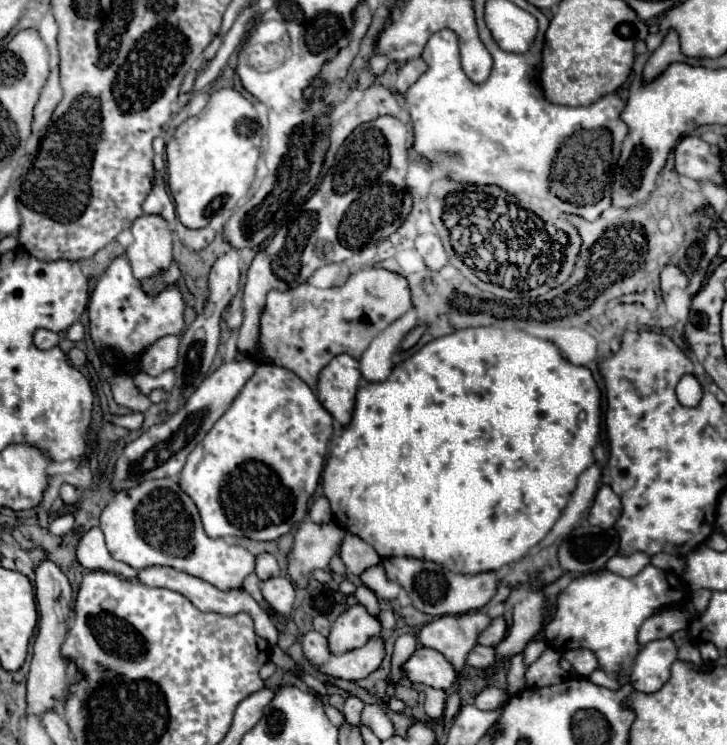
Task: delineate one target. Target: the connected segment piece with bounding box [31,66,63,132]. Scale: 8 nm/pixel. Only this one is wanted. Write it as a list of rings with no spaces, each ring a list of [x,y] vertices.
[[[55,66],[55,68],[51,70],[51,76],[49,76],[47,84],[43,86],[43,90],[41,90],[41,94],[39,94],[37,104],[35,104],[33,124],[31,124],[33,132],[41,130],[41,128],[49,122],[49,118],[51,118],[55,106],[61,102],[61,98],[63,98],[63,90],[61,90],[61,86],[59,86],[59,68]]]

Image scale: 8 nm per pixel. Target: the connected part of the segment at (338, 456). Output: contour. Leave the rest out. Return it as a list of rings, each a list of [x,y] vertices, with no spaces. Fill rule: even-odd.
[[[491,326],[465,328],[461,332],[441,336],[397,364],[385,382],[363,382],[359,386],[355,414],[349,426],[345,426],[341,434],[335,436],[329,444],[329,458],[321,476],[323,494],[329,500],[337,522],[347,532],[353,532],[371,544],[383,558],[411,556],[431,560],[457,574],[481,574],[499,570],[505,564],[521,560],[545,538],[569,502],[577,486],[577,478],[593,464],[593,448],[599,434],[599,398],[601,394],[591,376],[591,370],[585,366],[569,364],[549,340],[535,338],[517,330],[505,332]]]

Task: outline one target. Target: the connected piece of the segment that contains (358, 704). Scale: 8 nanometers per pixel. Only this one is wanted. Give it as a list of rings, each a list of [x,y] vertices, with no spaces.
[[[347,696],[347,698],[345,698],[345,708],[343,708],[345,720],[347,720],[349,724],[359,726],[359,714],[361,714],[363,706],[365,706],[365,704],[363,704],[359,698],[355,698],[355,696]]]

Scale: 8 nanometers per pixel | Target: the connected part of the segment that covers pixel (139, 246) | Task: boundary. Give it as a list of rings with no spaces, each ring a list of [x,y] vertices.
[[[139,216],[133,226],[133,242],[127,246],[125,256],[131,262],[133,276],[145,280],[167,272],[173,262],[171,244],[173,232],[161,216]]]

